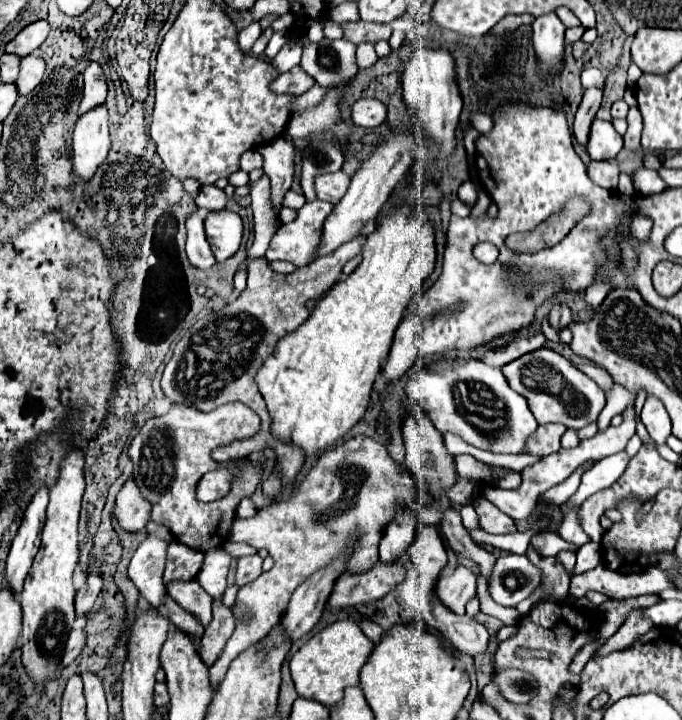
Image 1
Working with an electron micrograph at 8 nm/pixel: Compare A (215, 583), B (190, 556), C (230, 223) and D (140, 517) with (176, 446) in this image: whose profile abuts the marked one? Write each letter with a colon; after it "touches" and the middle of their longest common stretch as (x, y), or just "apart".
A: touches (212, 548)
B: touches (188, 546)
C: apart
D: touches (143, 496)

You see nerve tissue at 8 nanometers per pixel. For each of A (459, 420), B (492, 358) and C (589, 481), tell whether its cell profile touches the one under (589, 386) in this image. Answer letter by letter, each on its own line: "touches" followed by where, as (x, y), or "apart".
A: touches (521, 396)
B: touches (521, 356)
C: apart

